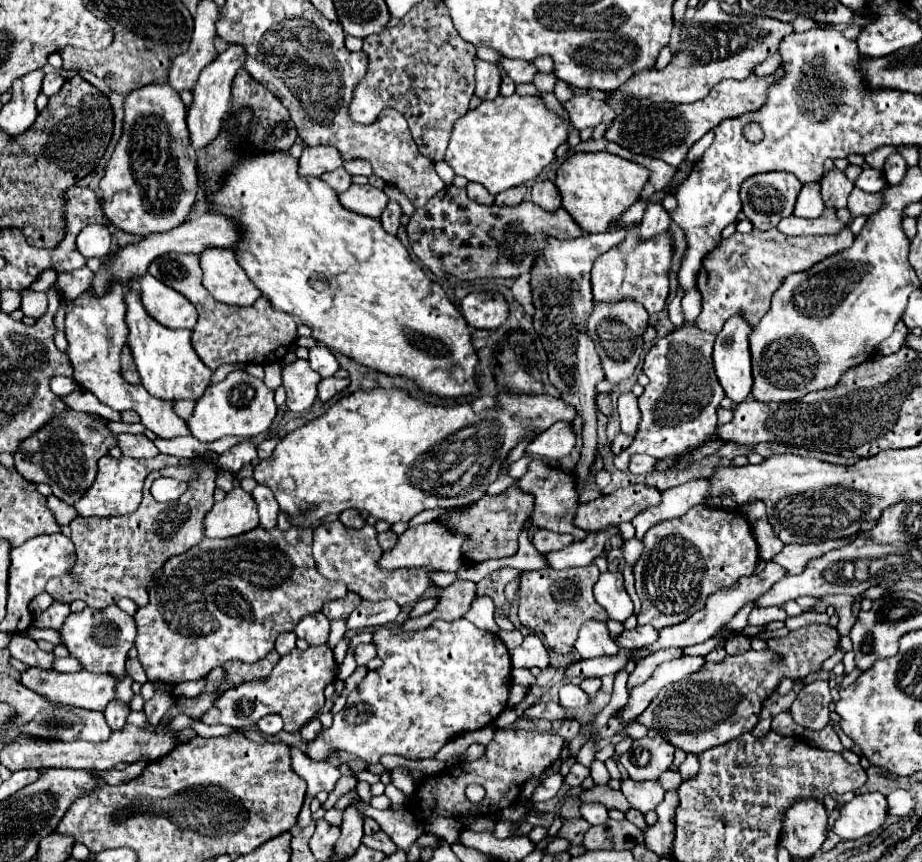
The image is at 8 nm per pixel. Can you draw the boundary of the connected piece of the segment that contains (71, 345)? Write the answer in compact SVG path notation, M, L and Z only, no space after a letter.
M112 282L104 296L96 296L92 290L86 290L66 306L66 340L68 340L68 358L74 366L74 380L80 388L92 392L102 404L112 410L136 410L142 418L142 424L158 434L160 438L178 438L188 436L188 426L174 414L172 402L152 398L142 384L130 384L120 372L120 352L126 346L128 324L124 322L124 286Z

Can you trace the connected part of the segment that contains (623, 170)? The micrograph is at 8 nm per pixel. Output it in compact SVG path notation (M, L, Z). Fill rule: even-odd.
M576 152L556 172L556 188L562 194L562 206L588 234L608 232L608 224L632 206L648 182L648 170L626 158L608 152Z

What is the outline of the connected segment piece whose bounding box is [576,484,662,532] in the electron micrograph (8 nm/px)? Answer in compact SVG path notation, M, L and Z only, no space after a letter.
M632 484L612 494L600 496L598 500L578 506L576 526L586 532L596 532L608 524L632 522L646 508L658 506L662 494L658 488L648 484Z

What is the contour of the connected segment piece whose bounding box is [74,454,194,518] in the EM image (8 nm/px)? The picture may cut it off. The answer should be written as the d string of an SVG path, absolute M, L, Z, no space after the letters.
M158 454L156 458L150 460L132 460L132 458L112 458L112 456L102 456L98 460L98 476L94 484L88 488L88 492L76 502L76 512L78 516L100 516L100 518L110 518L110 516L120 516L120 514L132 514L140 506L142 498L142 482L146 476L158 468L164 466L192 466L192 458L176 458L168 454Z

